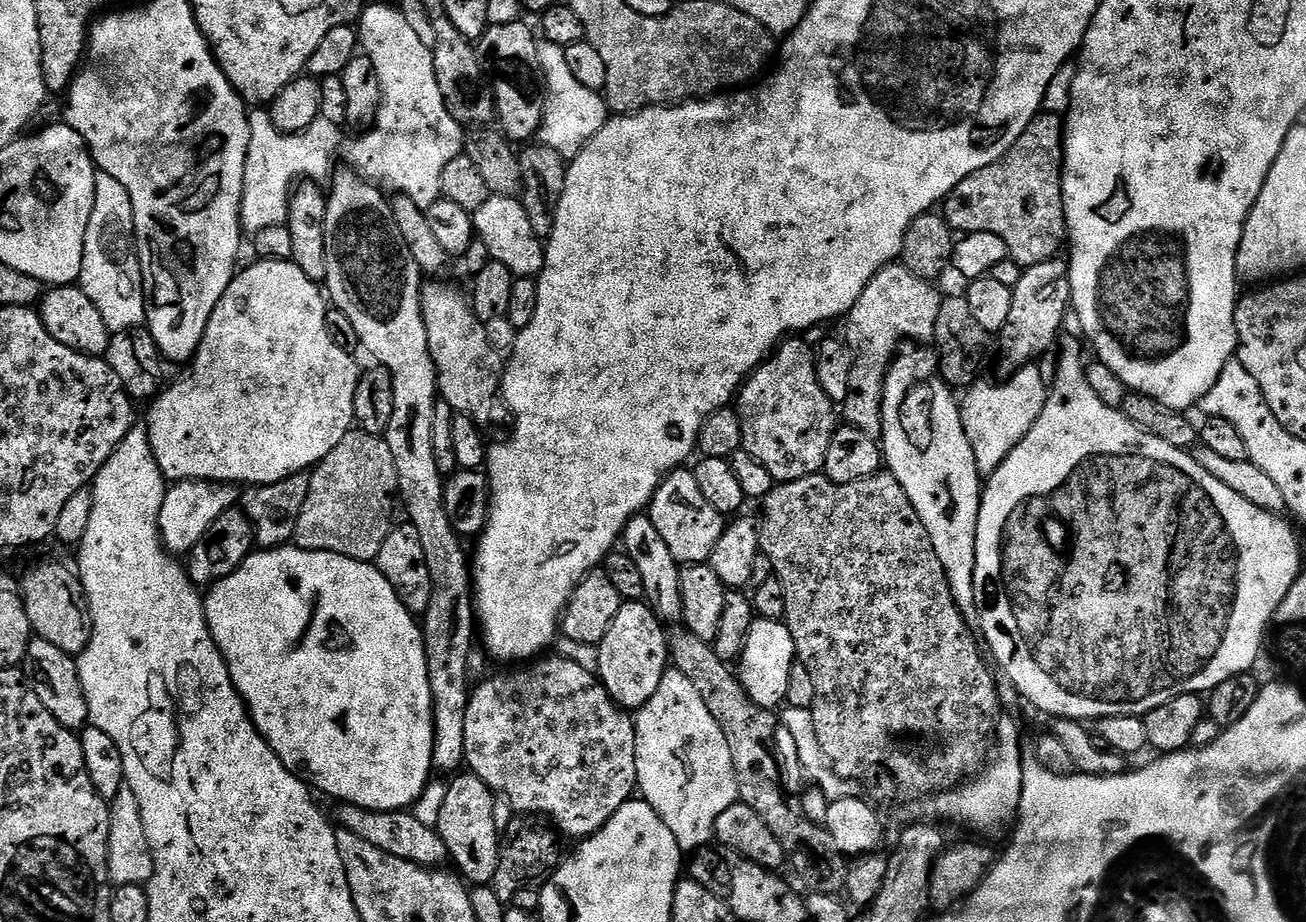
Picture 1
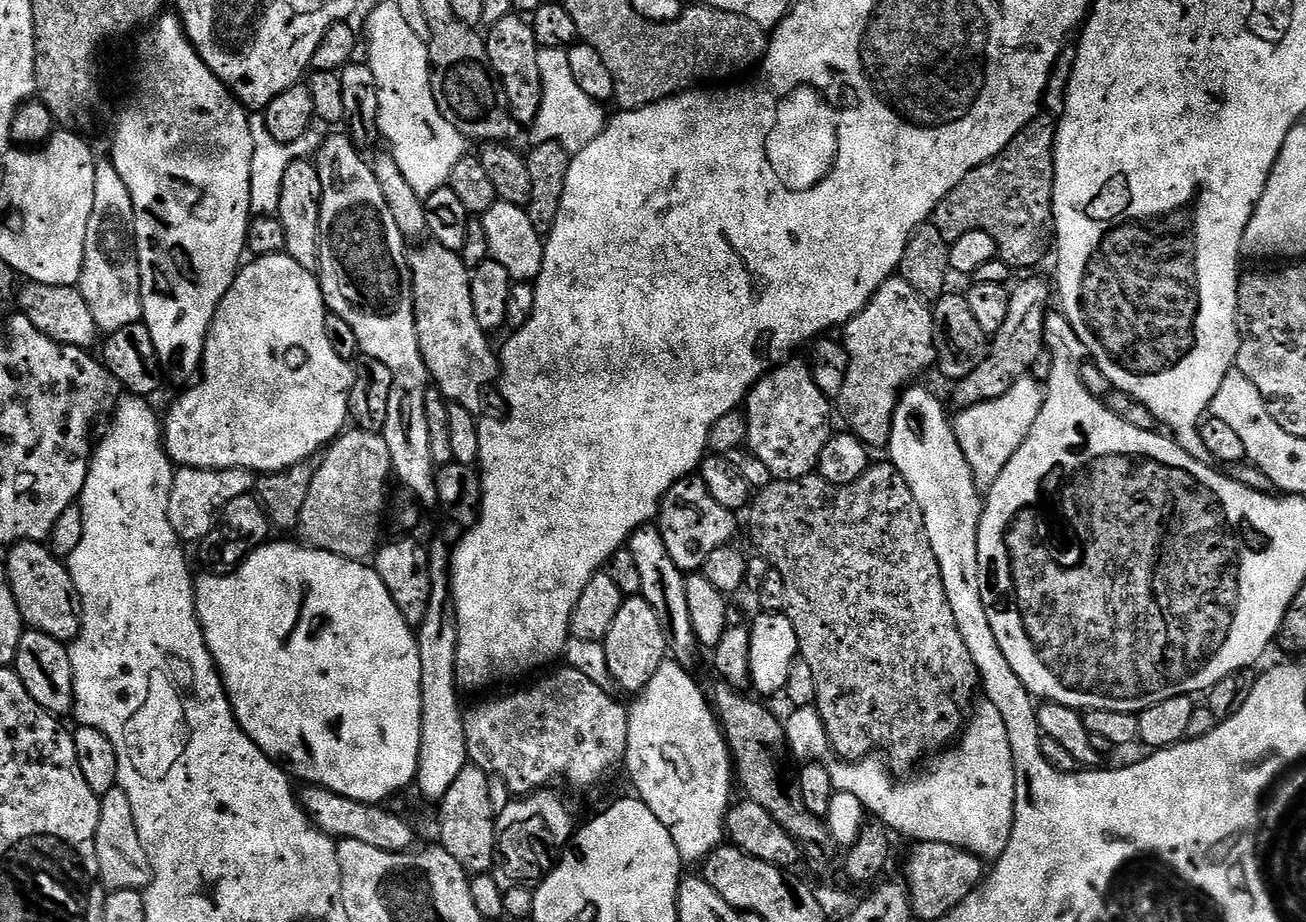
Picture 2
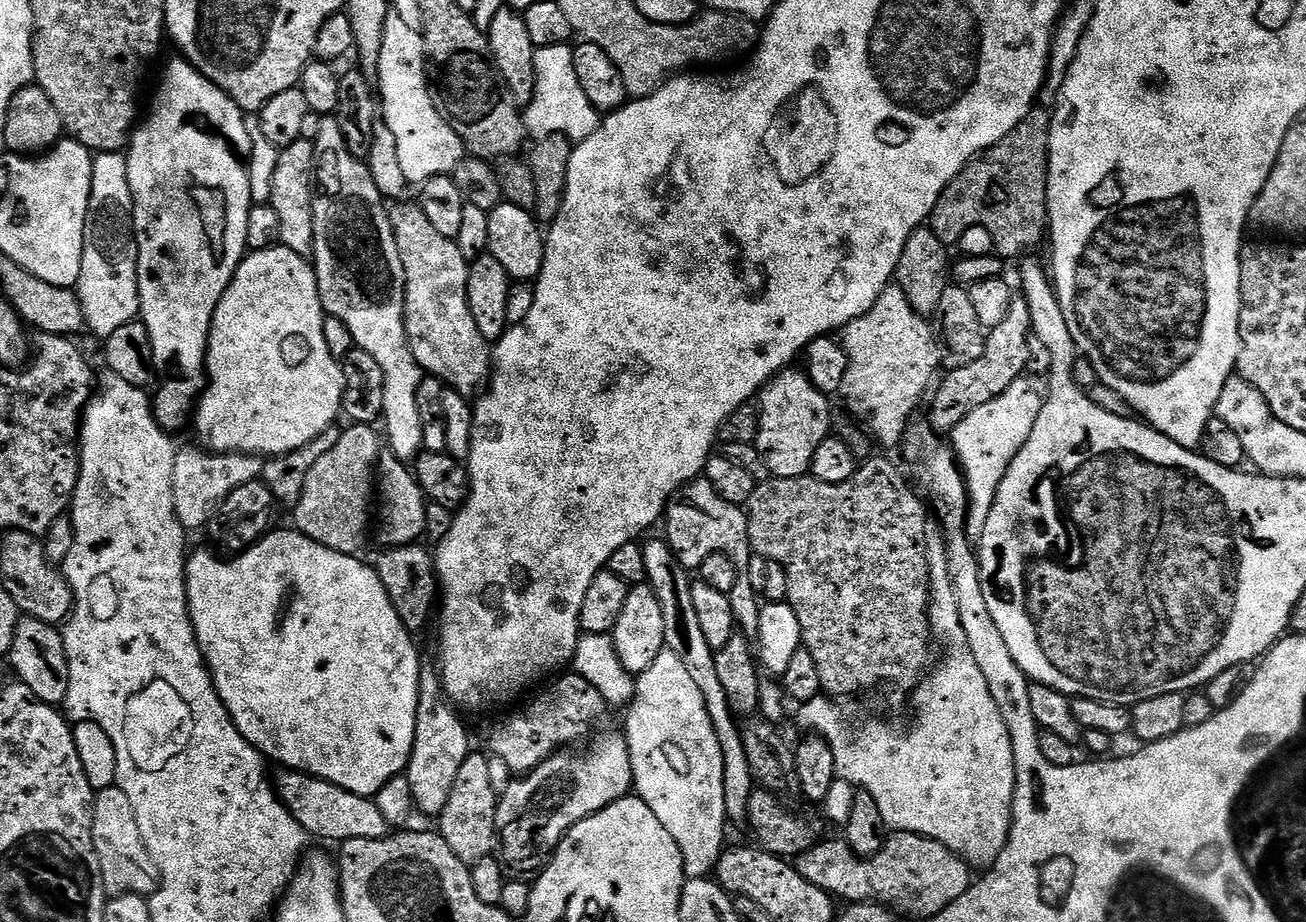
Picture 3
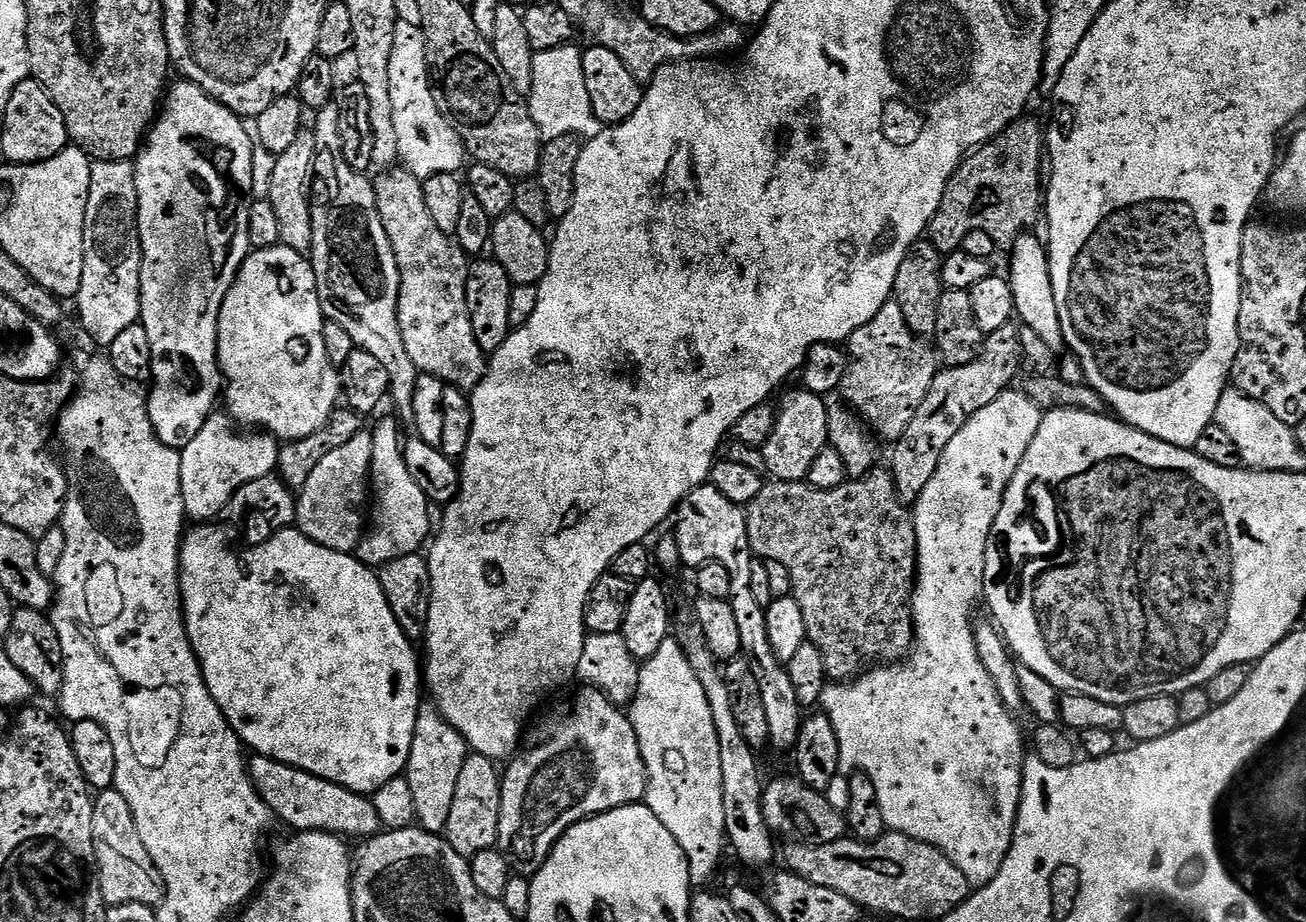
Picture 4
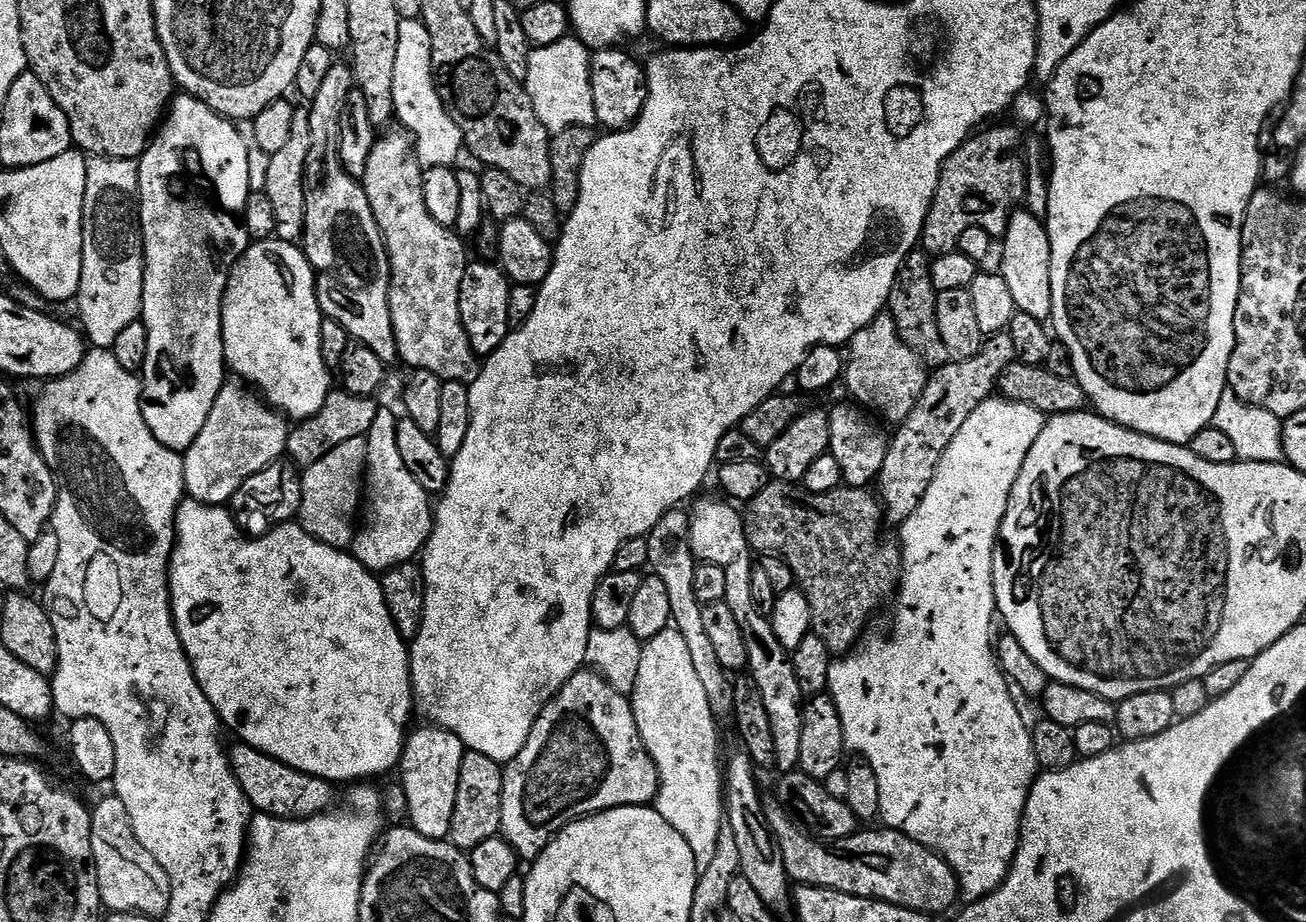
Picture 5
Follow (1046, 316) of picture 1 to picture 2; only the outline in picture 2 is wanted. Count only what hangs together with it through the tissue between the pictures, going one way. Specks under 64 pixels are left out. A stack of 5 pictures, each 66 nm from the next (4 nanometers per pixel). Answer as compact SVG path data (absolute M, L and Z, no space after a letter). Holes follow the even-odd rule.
M1032 276L1021 282L1017 288L1011 289L1010 314L1006 314L1006 322L1002 322L1002 330L991 337L988 357L976 365L976 369L966 378L955 381L952 400L957 409L969 408L971 404L980 404L984 400L1002 398L1014 382L1027 377L1031 373L1036 360L1041 359L1044 347L1044 317L1050 311L1048 299L1053 299L1054 292L1040 276Z

